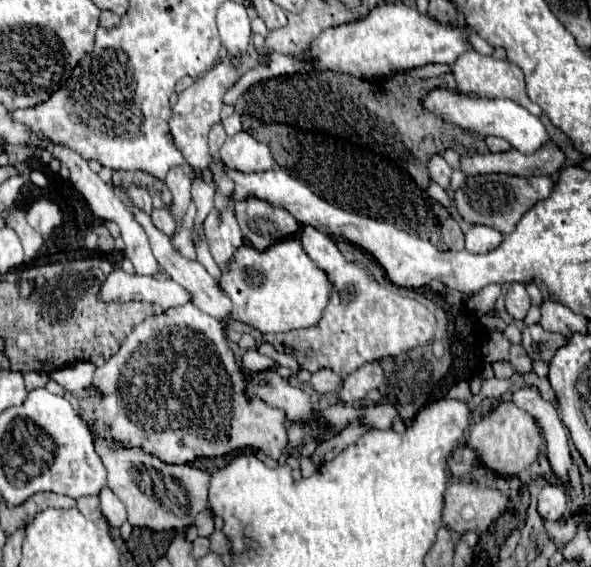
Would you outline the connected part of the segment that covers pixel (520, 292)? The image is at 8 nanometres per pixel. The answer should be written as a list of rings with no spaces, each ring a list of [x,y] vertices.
[[[510,283],[506,291],[506,311],[514,319],[524,319],[530,309],[530,297],[522,283]]]

